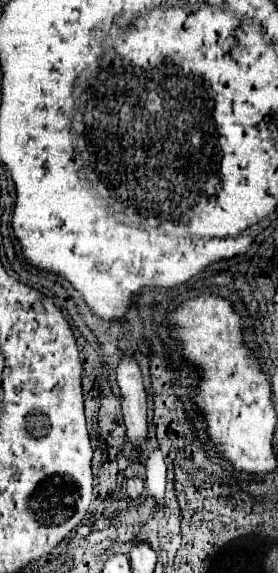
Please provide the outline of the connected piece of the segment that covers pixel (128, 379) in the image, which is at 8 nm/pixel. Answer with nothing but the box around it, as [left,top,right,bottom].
[117,357,147,447]

